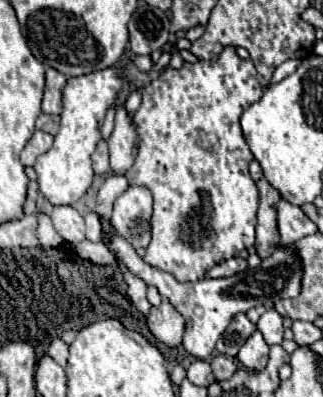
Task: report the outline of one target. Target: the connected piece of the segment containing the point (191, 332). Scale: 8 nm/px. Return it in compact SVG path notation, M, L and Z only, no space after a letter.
M112 231L110 249L124 261L124 265L132 273L136 273L148 285L158 287L158 291L164 297L168 297L168 301L174 305L174 309L186 319L186 333L184 333L182 345L184 345L186 353L190 353L190 355L194 355L198 359L206 359L216 349L216 341L220 339L222 331L226 331L226 327L230 325L230 321L232 321L232 317L236 313L246 313L254 305L270 307L278 299L296 297L300 293L302 263L288 249L276 249L268 259L264 259L260 263L258 269L246 269L246 271L242 271L238 275L224 277L224 279L200 279L196 283L178 283L170 273L164 273L164 271L158 271L156 267L150 267L114 231Z

